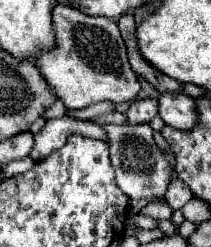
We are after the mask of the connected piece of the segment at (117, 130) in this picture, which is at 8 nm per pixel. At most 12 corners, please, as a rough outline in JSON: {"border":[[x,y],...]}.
{"border":[[105,124],[115,182],[163,196],[171,164],[151,126]]}

